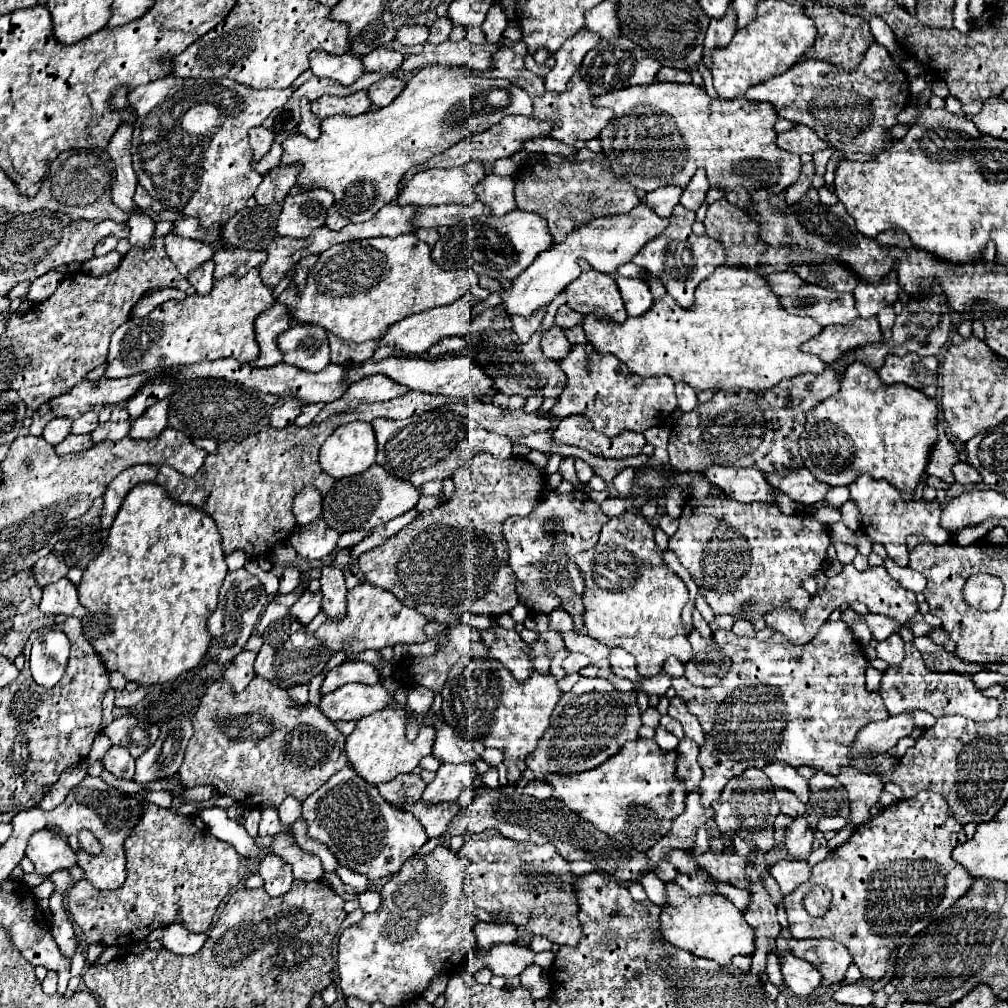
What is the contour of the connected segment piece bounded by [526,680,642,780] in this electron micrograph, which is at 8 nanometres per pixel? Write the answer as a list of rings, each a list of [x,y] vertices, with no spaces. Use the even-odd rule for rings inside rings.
[[[584,680],[584,690],[580,690],[578,694],[578,682],[574,684],[574,688],[570,692],[564,692],[560,702],[554,708],[552,720],[550,720],[550,728],[546,730],[546,734],[538,740],[536,750],[526,758],[528,768],[536,774],[536,780],[544,780],[546,774],[550,772],[558,772],[558,774],[574,774],[574,772],[584,772],[584,770],[592,770],[596,766],[600,766],[602,762],[606,762],[610,756],[614,756],[628,740],[638,740],[638,728],[642,726],[640,722],[640,708],[636,704],[636,694],[618,694],[618,692],[600,692],[596,688],[590,688],[592,684],[586,684]]]

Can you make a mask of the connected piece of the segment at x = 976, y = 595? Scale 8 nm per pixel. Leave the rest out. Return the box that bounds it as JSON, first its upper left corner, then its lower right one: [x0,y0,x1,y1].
[964,574,1004,612]

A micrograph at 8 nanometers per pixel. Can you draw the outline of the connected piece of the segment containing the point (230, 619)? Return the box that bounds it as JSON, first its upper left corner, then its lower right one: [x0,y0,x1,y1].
[208,568,268,664]

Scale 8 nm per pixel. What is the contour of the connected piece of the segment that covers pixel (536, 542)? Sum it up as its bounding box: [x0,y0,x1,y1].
[504,492,608,618]

